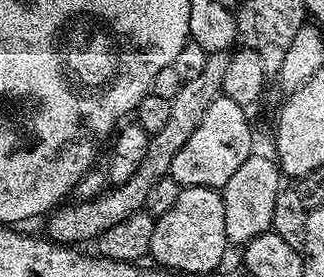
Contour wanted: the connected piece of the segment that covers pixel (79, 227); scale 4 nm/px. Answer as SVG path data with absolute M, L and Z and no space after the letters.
M230 52L210 54L205 68L201 70L201 75L184 81L181 91L177 91L177 95L172 99L169 107L169 123L165 123L165 127L161 127L161 131L150 134L145 159L141 163L141 167L137 167L133 179L129 179L123 185L104 188L96 197L90 198L86 203L79 203L83 205L75 205L72 209L56 208L46 218L46 221L48 220L46 236L60 245L75 247L80 244L78 241L94 242L105 231L109 231L109 227L113 227L113 223L121 223L121 219L140 212L151 197L155 184L170 174L173 155L177 155L177 151L181 151L181 147L185 147L189 135L193 135L193 131L197 131L197 123L201 123L201 119L205 119L205 111L209 111L209 103L213 103L213 99L221 96L225 70L229 68L230 62Z

